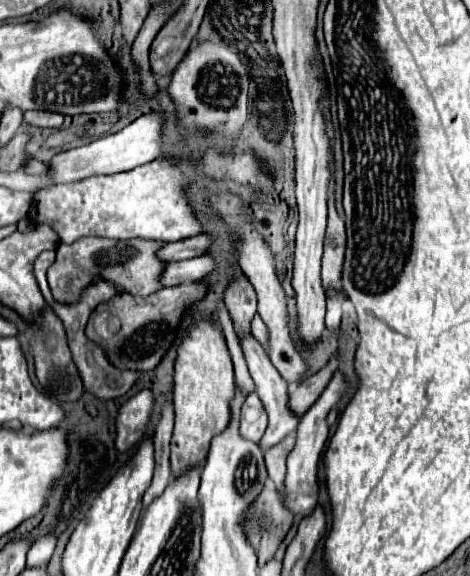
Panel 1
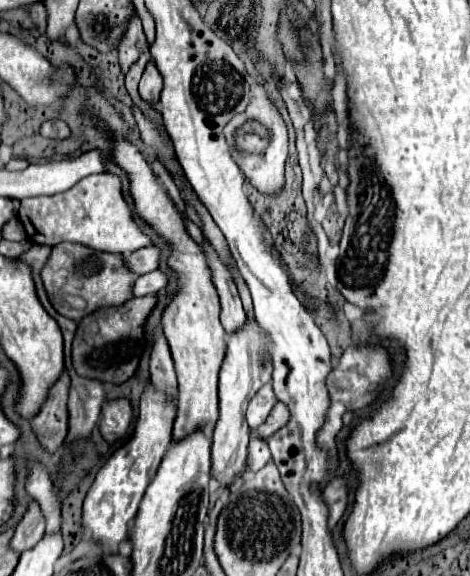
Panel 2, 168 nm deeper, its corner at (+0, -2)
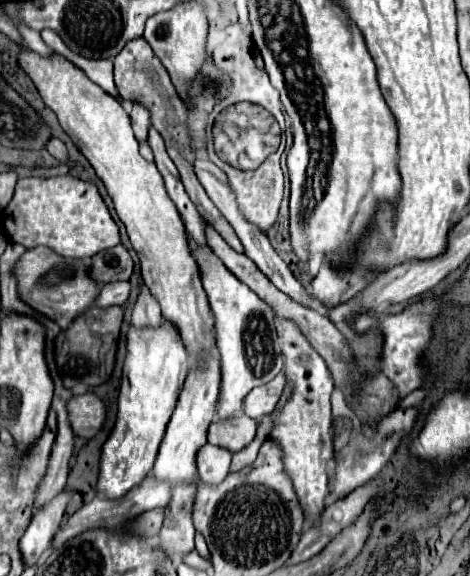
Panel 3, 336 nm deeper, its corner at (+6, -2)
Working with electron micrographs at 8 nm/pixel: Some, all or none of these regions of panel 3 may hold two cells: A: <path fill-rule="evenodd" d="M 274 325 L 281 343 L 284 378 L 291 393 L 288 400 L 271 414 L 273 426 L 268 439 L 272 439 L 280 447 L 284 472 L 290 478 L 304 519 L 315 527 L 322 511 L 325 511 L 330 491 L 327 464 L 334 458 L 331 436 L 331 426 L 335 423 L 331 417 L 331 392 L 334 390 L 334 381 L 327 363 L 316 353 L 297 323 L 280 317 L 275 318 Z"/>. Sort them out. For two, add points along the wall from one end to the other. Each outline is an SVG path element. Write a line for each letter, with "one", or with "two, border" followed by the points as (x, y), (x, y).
A: one

